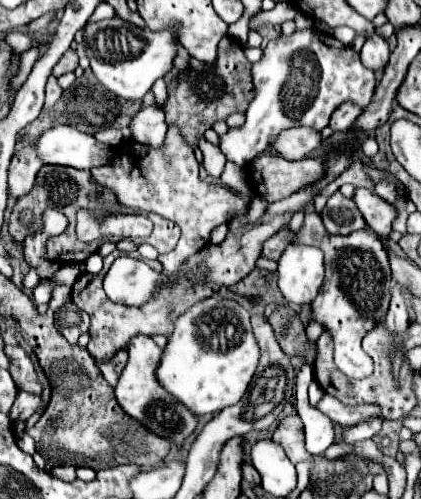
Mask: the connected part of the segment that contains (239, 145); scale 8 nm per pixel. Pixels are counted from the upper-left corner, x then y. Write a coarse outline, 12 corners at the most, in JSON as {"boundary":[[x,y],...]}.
{"boundary":[[315,28],[281,34],[251,74],[241,128],[249,164],[285,128],[321,132],[377,86],[359,52]]}

